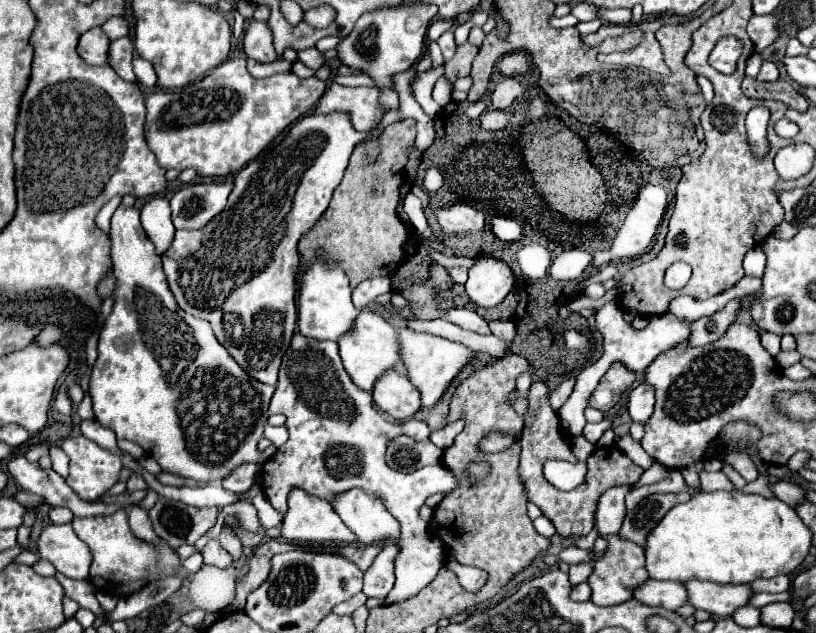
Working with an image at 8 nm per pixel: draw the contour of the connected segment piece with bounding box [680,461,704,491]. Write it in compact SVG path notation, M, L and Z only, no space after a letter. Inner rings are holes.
M698 461L697 463L692 463L685 467L685 469L681 469L681 473L685 479L685 483L689 488L692 489L699 489L700 488L700 479L699 479L699 472L703 469L703 461ZM697 478L698 478L698 485L697 485Z

